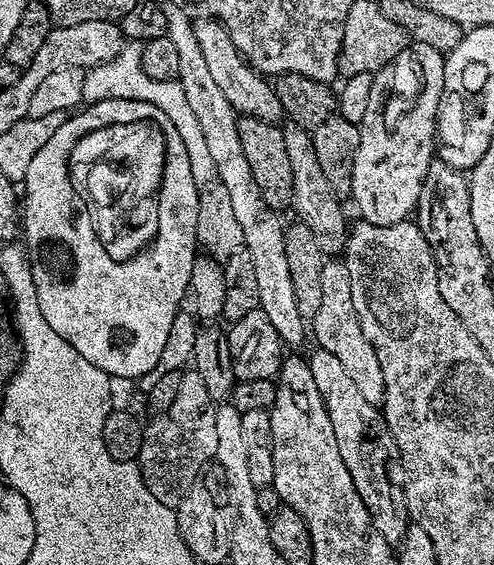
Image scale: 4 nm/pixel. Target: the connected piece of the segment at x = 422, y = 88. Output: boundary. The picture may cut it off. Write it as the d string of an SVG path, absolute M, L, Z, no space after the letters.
M414 43L415 65L419 68L419 89L411 81L403 81L411 73L410 56L404 55L397 63L387 65L374 74L373 87L369 91L369 103L365 106L365 119L359 124L359 146L353 159L350 200L359 208L359 217L371 225L392 225L408 220L416 212L429 163L437 149L435 119L439 115L439 100L443 94L444 54L425 43Z

